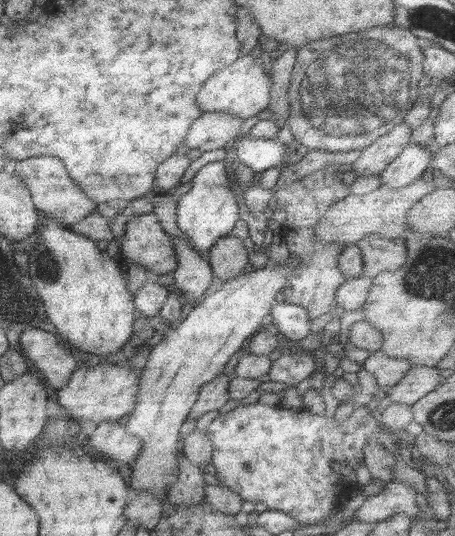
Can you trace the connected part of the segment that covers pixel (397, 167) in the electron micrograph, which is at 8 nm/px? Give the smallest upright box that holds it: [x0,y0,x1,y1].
[378,142,430,188]

